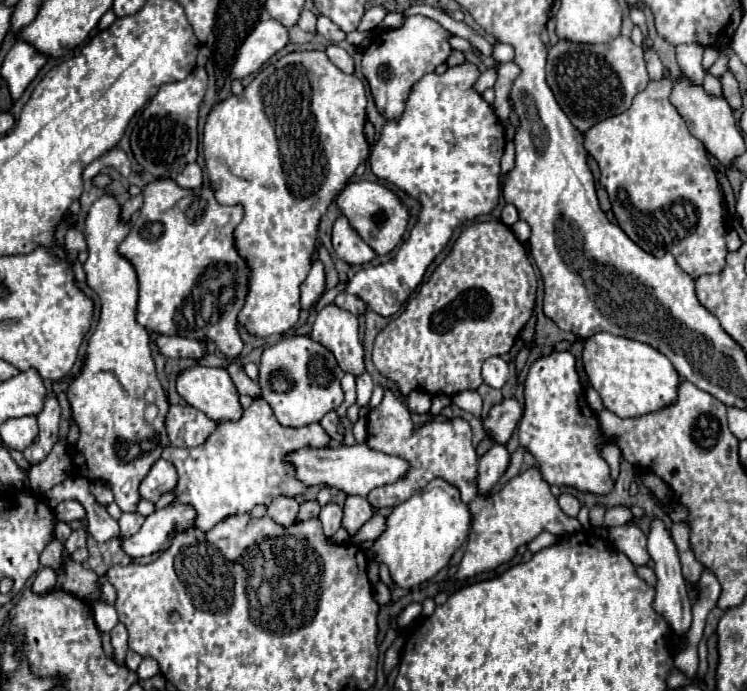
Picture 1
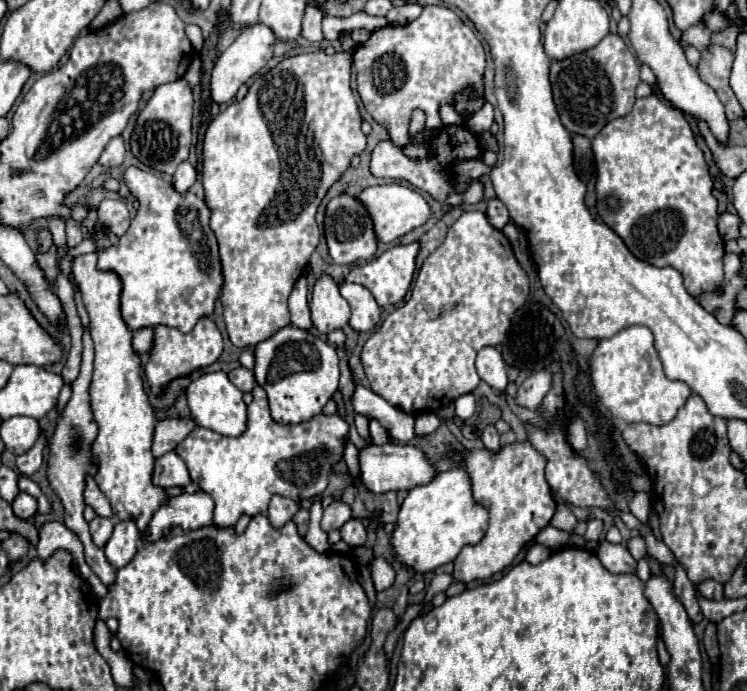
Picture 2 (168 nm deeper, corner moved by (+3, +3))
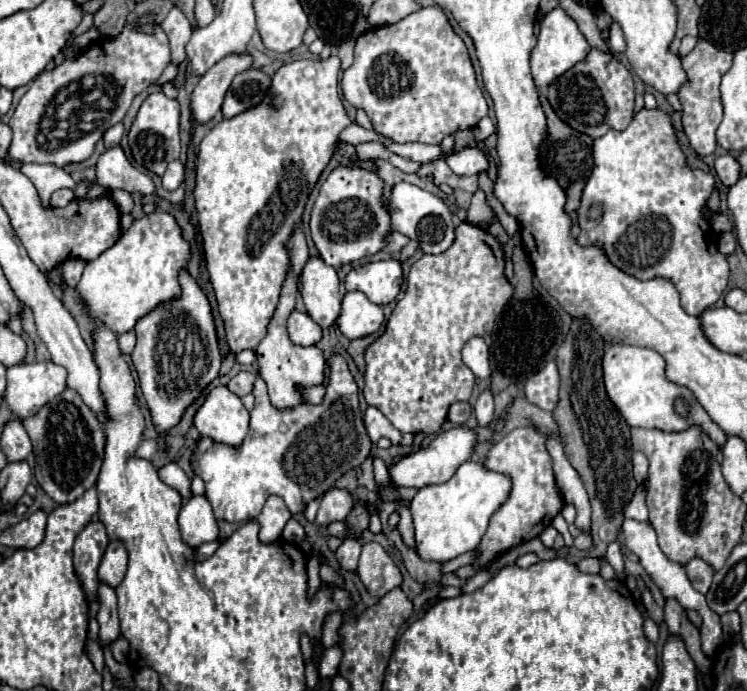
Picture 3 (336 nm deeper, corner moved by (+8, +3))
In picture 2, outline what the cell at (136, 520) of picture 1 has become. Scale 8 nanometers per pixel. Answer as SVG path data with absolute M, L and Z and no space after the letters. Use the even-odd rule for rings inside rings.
M119 520L111 540L105 544L105 556L113 568L121 568L135 556L139 546L139 530L135 520Z

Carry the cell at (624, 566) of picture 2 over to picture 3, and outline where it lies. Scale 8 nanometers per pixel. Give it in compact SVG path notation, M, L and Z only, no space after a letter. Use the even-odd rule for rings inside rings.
M584 558L578 562L578 570L584 574L598 574L600 572L600 560L598 558Z

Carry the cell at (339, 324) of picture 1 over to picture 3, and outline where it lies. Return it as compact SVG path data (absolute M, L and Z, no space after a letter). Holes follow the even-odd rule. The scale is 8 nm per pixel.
M310 256L302 268L302 300L310 318L328 328L340 316L340 278L336 270L322 262L320 256Z

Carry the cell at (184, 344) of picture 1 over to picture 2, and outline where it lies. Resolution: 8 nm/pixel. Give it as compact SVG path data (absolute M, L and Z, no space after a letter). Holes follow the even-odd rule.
M143 328L143 330L137 330L133 334L133 348L137 354L147 354L151 348L153 348L153 330L151 328Z

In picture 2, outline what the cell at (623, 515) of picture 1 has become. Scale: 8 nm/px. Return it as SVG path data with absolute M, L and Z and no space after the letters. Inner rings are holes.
M593 518L593 520L589 520L587 532L585 532L585 540L587 540L587 542L589 542L589 540L597 542L597 540L599 540L599 536L601 536L601 532L603 532L603 520Z

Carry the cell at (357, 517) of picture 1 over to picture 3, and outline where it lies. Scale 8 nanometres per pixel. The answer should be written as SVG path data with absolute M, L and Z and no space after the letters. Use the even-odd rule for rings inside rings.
M344 540L340 544L340 548L336 550L336 558L338 558L338 564L342 570L348 570L348 572L354 572L356 566L358 566L358 556L360 556L360 542L358 540Z

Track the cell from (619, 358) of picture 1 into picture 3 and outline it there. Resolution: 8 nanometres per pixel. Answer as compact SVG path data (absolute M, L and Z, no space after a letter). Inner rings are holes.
M612 344L606 350L602 366L606 392L630 426L656 428L664 432L682 432L690 426L700 426L702 432L706 432L720 448L726 444L728 436L718 428L718 424L712 422L696 396L686 386L678 386L664 376L666 362L656 350L628 344Z

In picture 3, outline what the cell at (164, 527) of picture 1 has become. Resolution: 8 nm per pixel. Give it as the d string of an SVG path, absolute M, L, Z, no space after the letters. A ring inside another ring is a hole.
M192 496L180 508L178 524L184 544L192 548L204 542L214 542L218 538L218 522L214 518L210 502L204 496Z

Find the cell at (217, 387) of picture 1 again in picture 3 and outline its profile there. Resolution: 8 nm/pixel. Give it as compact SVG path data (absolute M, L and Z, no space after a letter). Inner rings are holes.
M226 386L214 388L194 418L200 436L208 436L230 448L242 446L248 434L248 422L250 416L242 400Z

